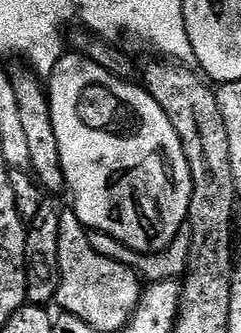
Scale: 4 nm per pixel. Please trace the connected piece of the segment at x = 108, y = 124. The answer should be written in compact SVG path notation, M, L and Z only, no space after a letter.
M67 52L56 63L56 67L48 74L48 96L50 98L50 110L52 111L52 127L56 127L56 143L60 143L60 163L66 176L66 189L74 196L72 212L78 217L78 221L87 230L102 232L118 240L126 248L138 253L156 253L164 251L176 239L177 232L182 225L187 224L192 203L192 171L188 171L188 159L184 159L184 147L172 127L168 123L168 115L160 108L160 103L152 99L152 95L141 84L124 79L116 79L104 67L92 63L92 59L83 57L81 53Z

